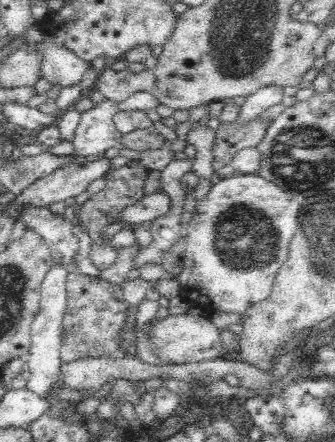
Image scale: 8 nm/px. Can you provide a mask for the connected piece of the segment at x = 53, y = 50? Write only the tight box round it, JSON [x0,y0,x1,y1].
[26,23,89,90]

